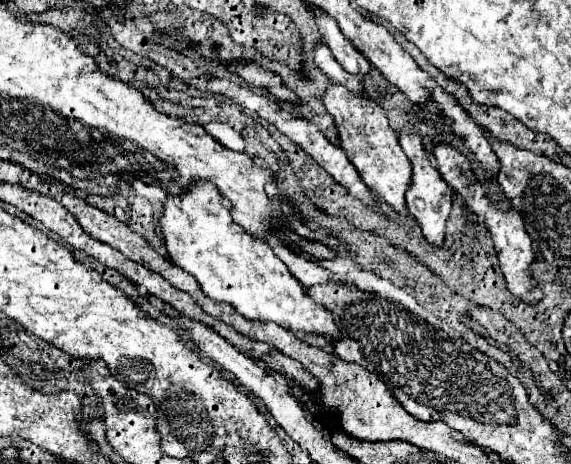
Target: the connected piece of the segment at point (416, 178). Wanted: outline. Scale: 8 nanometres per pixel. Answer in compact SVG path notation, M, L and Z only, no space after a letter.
M400 133L398 139L400 139L400 147L404 149L404 153L408 155L408 159L412 163L412 183L410 183L410 189L406 191L408 213L412 217L416 217L416 221L420 223L422 233L424 233L428 243L442 245L442 241L444 241L444 223L446 223L446 217L450 215L450 207L452 207L452 189L444 183L444 179L440 177L440 173L436 171L432 161L428 161L422 139L418 135Z

